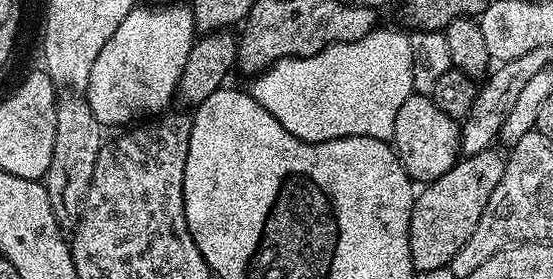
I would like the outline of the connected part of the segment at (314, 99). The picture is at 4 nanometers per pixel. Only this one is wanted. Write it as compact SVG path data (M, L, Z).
M376 29L360 41L337 43L331 47L325 47L323 51L312 57L278 59L271 67L267 67L257 77L249 80L248 90L250 95L256 101L260 101L260 105L264 105L264 109L268 109L268 113L272 113L272 117L276 117L276 121L280 121L280 125L284 125L284 129L288 129L288 133L292 133L292 137L300 137L300 141L319 143L320 141L332 141L344 137L376 137L387 141L393 140L394 130L396 129L396 113L400 113L400 105L404 105L404 101L408 101L408 97L415 94L412 85L412 45L410 44L410 35L407 32L382 30Z

